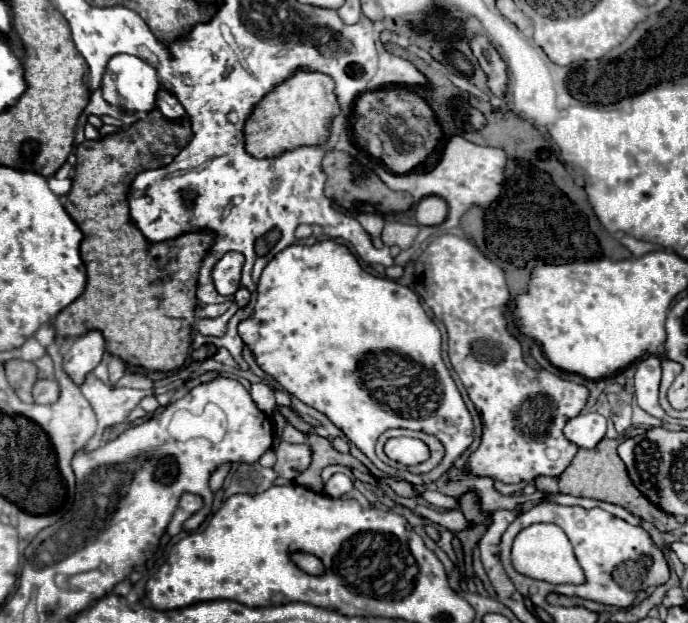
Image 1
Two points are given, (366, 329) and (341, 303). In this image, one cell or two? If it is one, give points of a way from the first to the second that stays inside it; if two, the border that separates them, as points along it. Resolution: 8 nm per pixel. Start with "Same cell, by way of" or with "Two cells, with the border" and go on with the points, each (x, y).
Same cell, by way of (368, 326)

